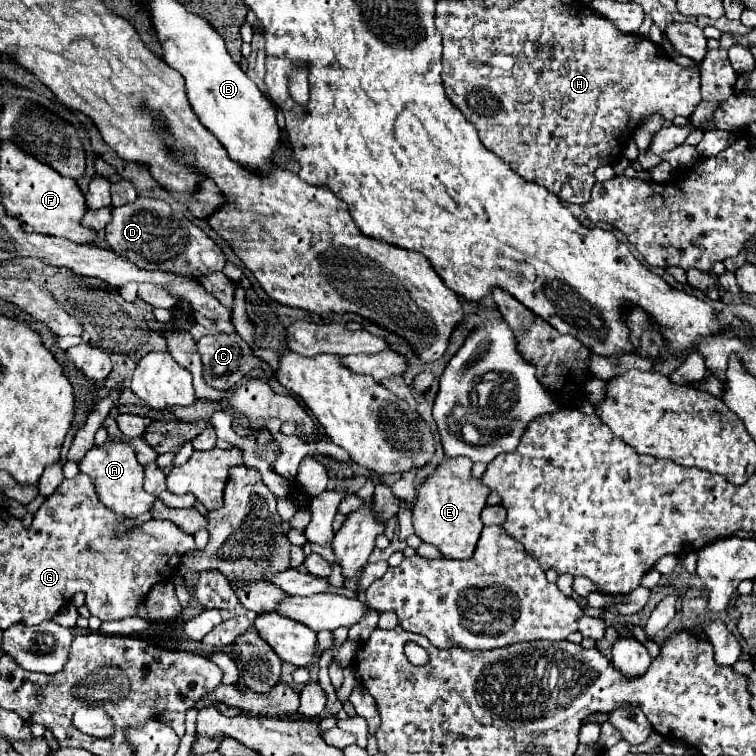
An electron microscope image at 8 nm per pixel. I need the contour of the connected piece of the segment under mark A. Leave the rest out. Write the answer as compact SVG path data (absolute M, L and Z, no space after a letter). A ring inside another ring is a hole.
M108 441L102 447L92 447L86 457L80 461L80 471L86 473L96 487L96 493L100 497L100 501L114 513L118 515L126 515L126 517L136 517L146 513L152 503L154 503L154 495L146 493L142 489L142 479L144 479L144 471L142 465L138 463L134 449L128 443L116 443L116 441Z

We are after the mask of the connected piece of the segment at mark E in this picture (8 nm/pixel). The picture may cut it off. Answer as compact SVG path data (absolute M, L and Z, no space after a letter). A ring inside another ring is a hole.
M458 457L458 459L444 459L434 475L426 479L426 483L418 489L418 501L412 513L414 533L434 547L444 557L454 559L470 559L474 555L478 537L482 533L482 519L480 513L486 507L490 489L482 487L482 481L472 475L472 461Z

